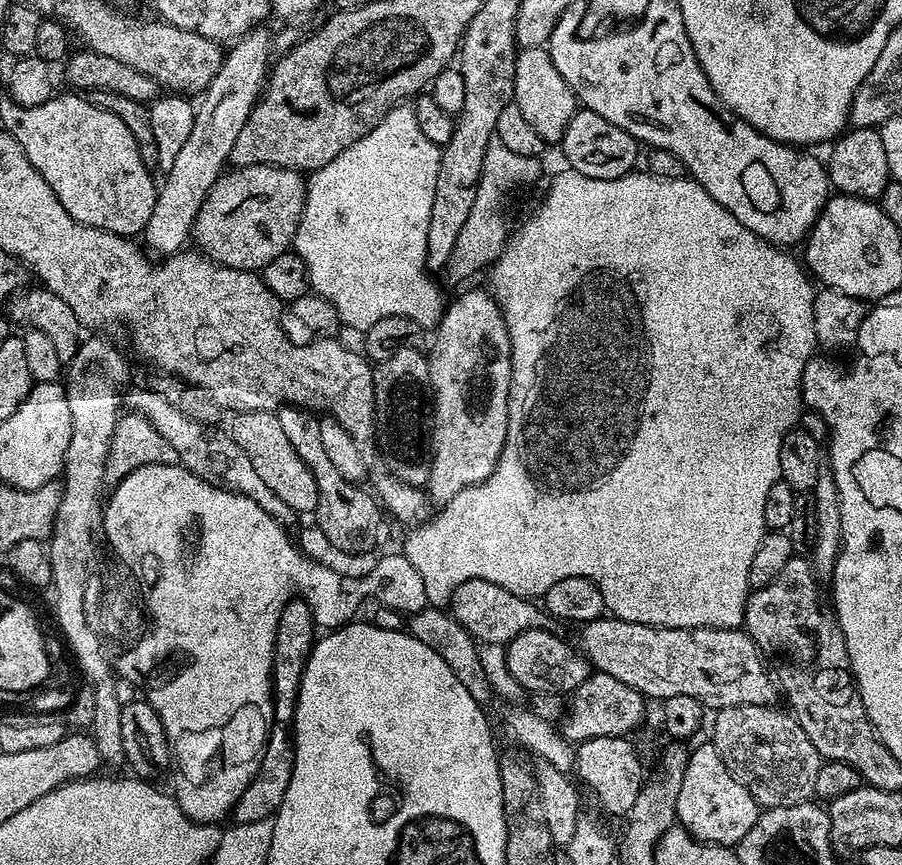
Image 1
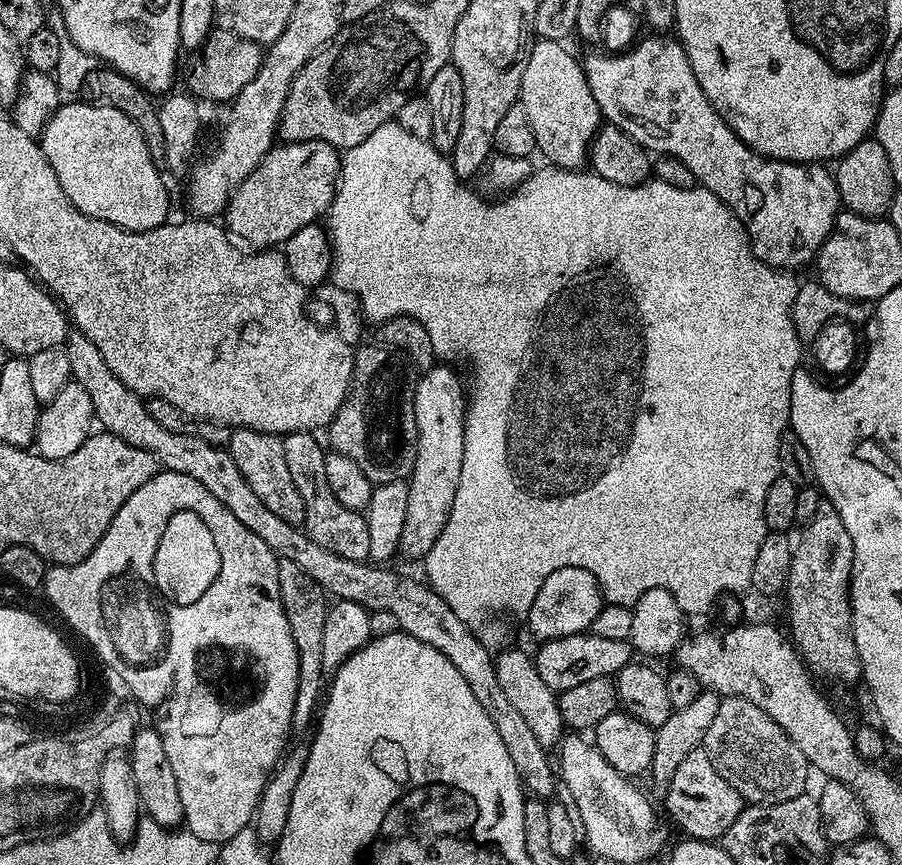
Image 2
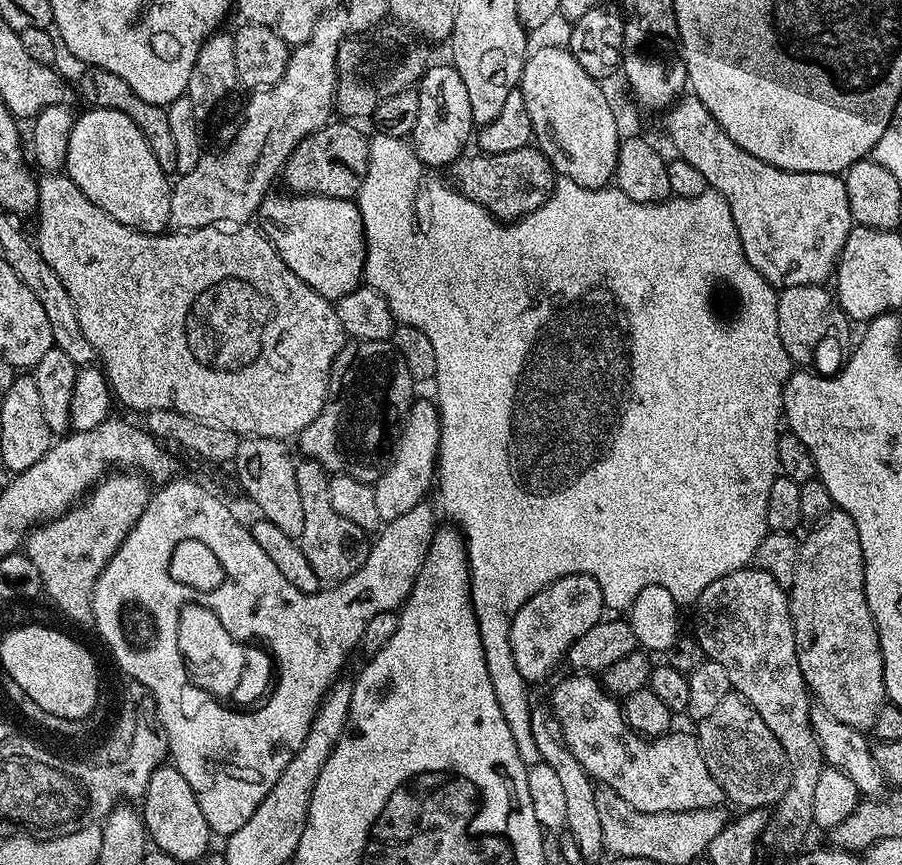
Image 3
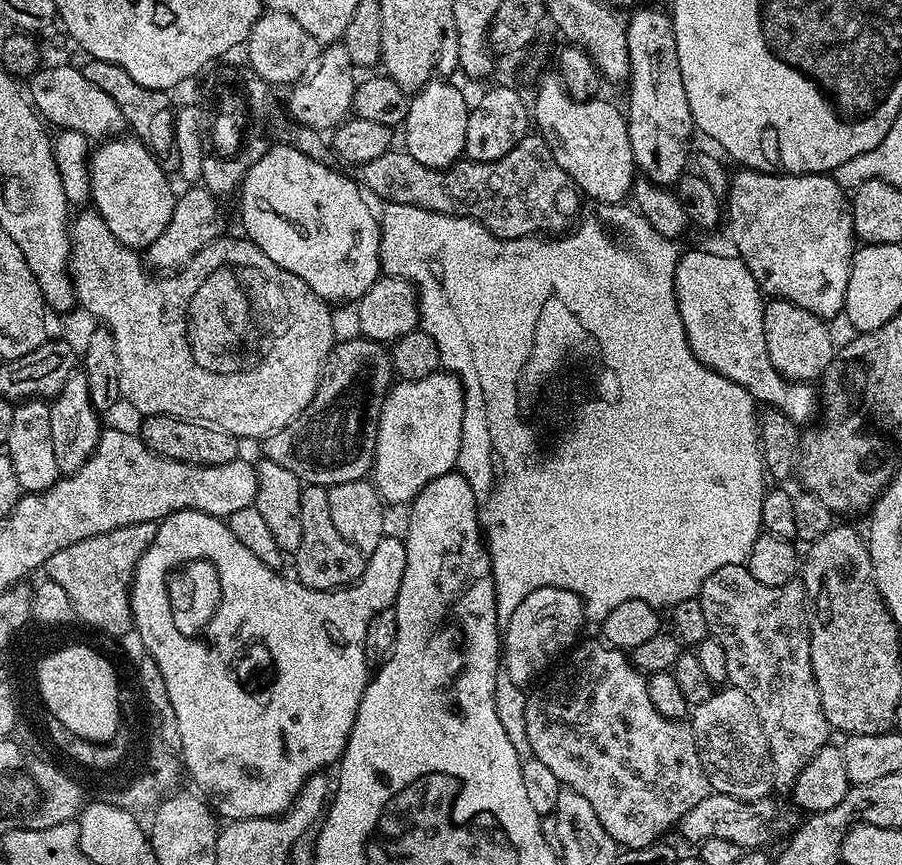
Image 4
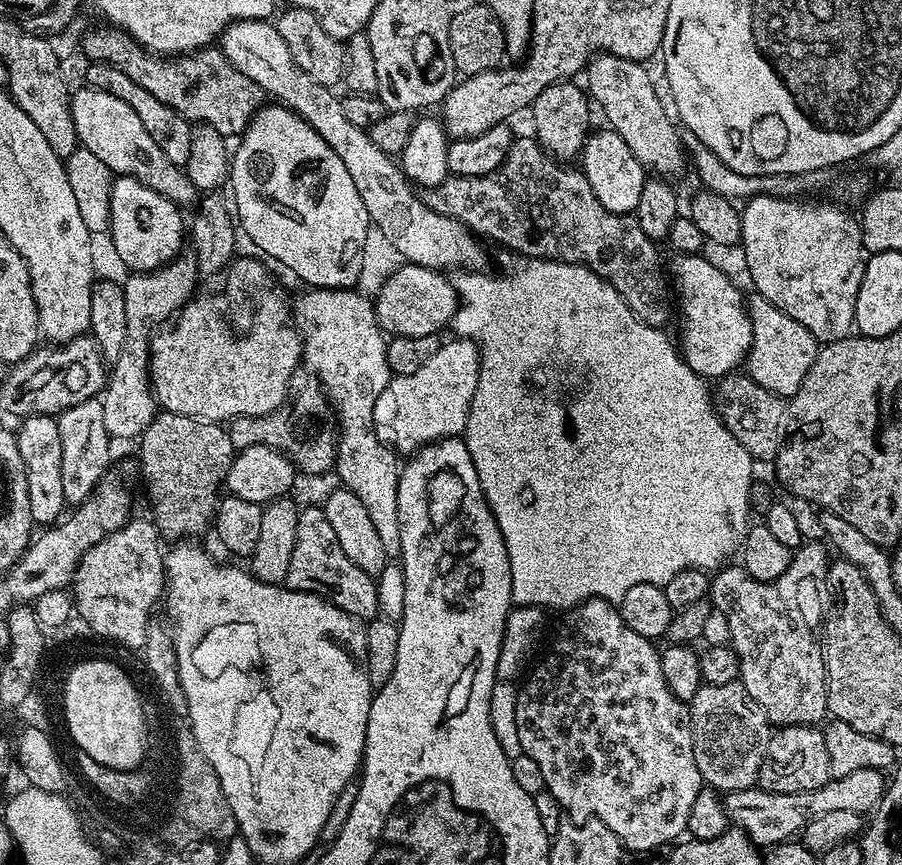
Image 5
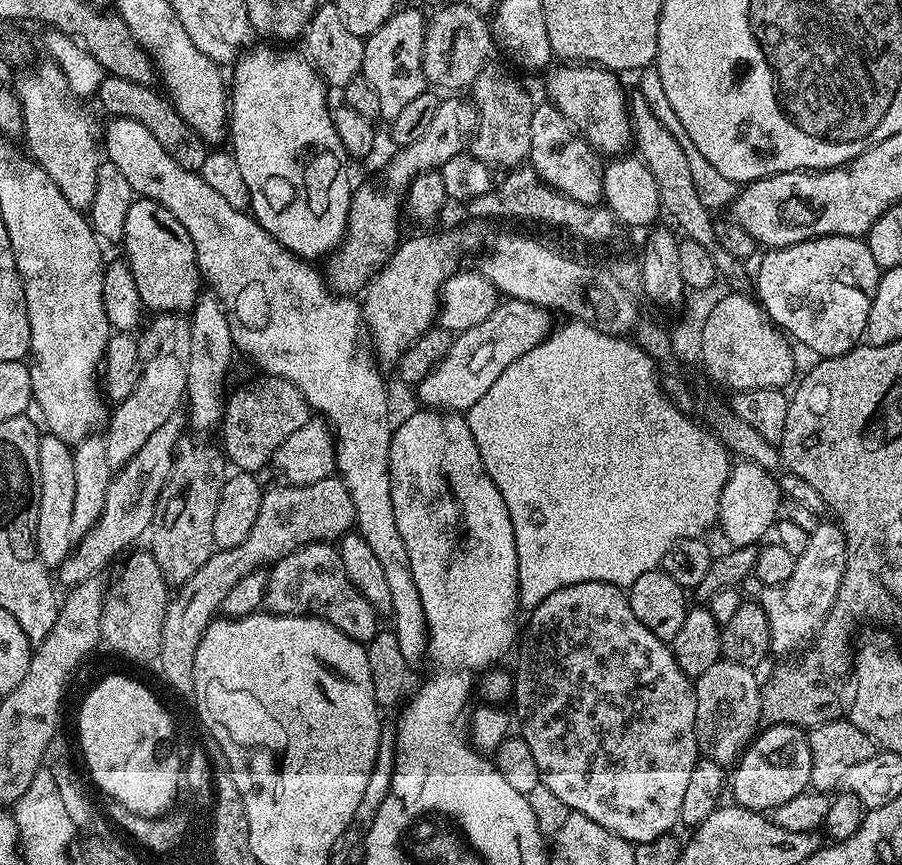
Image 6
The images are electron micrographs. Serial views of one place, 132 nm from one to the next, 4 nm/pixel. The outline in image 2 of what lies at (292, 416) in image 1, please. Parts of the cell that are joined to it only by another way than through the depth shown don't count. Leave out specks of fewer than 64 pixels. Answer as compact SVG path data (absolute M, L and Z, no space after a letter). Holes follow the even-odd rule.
M290 432L283 437L290 478L294 478L294 486L298 486L298 494L302 494L302 503L306 505L306 518L302 527L310 538L314 538L314 542L318 542L318 546L330 550L330 554L338 554L338 558L367 561L370 554L370 530L364 521L364 512L350 510L342 506L338 498L334 498L330 482L326 482L326 448L314 437L312 432Z

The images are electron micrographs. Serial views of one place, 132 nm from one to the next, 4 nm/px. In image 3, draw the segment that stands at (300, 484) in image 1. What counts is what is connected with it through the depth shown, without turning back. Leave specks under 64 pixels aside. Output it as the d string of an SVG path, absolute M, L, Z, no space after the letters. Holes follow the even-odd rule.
M243 437L238 446L234 467L241 490L252 499L254 507L260 508L259 515L274 522L278 530L290 534L292 540L299 541L302 526L306 526L306 514L302 514L302 494L298 494L296 460L288 453L288 446L285 441L274 438Z

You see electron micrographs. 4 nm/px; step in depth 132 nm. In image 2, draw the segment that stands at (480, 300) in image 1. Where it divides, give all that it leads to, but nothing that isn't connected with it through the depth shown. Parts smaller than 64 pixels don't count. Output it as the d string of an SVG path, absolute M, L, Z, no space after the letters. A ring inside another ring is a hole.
M437 363L416 381L414 406L411 408L416 423L416 465L408 477L408 501L406 502L406 526L402 530L400 546L403 555L423 558L438 542L438 534L450 518L454 506L454 494L458 494L458 478L462 474L464 453L464 419L468 416L470 396L466 384L460 381L455 367Z

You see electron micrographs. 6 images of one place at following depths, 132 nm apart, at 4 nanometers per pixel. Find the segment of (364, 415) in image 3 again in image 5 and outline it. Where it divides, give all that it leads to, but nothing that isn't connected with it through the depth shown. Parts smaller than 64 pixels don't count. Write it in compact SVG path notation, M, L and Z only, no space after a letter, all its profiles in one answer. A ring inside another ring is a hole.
M301 366L290 378L288 387L288 399L278 411L268 416L240 416L237 420L227 425L230 434L230 442L236 449L249 448L250 446L270 446L278 452L284 453L301 473L308 476L320 476L323 472L331 473L336 467L336 445L338 443L338 425L336 414L332 410L332 404L324 392L324 386L320 380L308 371L307 367Z

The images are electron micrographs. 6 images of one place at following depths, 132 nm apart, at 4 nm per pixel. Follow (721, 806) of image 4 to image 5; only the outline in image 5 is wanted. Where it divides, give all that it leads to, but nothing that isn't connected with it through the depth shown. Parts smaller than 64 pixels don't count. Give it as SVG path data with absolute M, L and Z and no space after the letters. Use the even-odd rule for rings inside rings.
M879 768L854 770L854 774L837 776L818 790L802 790L794 794L768 792L759 786L741 792L730 792L723 797L724 808L728 811L729 821L740 831L745 832L757 846L775 846L791 841L795 834L803 833L806 825L822 814L837 810L854 810L868 814L884 797L886 776Z

